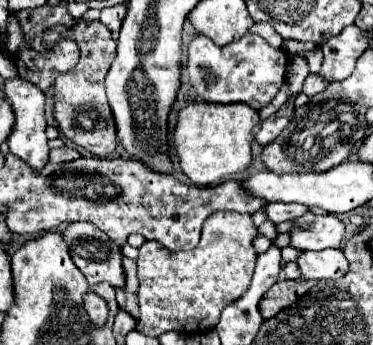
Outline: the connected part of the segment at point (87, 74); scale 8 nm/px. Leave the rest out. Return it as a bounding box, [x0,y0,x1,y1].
[43,20,117,156]

